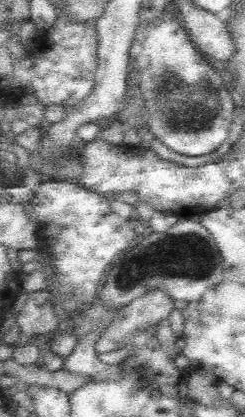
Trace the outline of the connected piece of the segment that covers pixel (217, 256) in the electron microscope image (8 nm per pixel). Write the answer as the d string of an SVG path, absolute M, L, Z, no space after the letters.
M181 217L179 223L167 233L153 231L143 243L133 245L127 253L117 257L107 271L97 299L109 309L123 309L145 293L161 289L175 301L181 299L191 303L201 299L205 291L213 291L215 285L223 281L223 271L223 257L211 233L201 221L195 221L193 217Z

